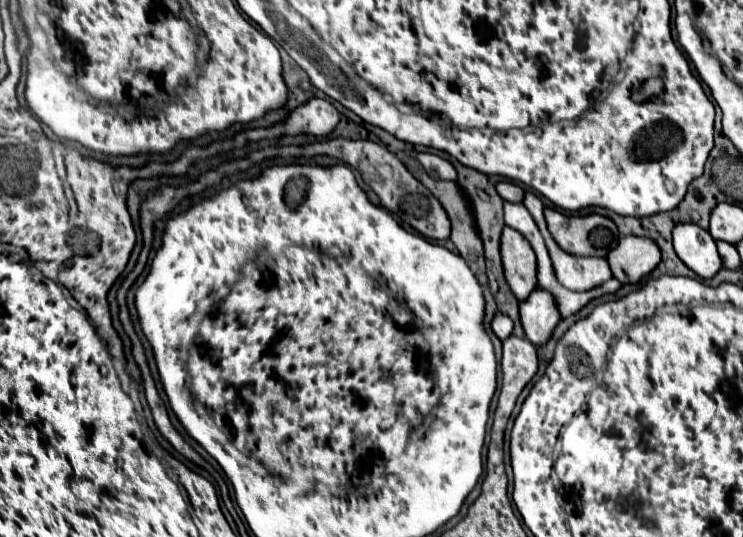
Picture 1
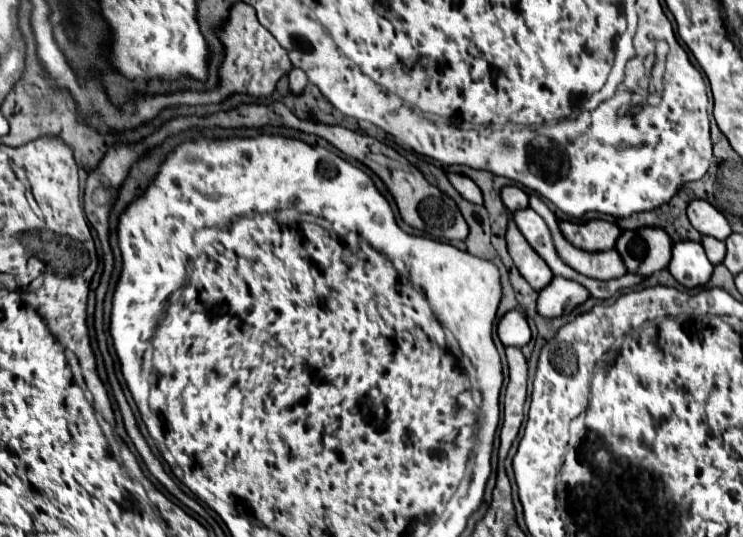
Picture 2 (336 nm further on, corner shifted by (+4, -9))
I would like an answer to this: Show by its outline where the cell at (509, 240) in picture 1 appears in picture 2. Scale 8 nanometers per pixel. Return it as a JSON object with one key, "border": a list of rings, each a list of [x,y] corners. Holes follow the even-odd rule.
{"border":[[[513,221],[507,229],[507,249],[515,267],[535,291],[541,291],[553,279],[553,273],[547,267],[547,263],[531,249],[531,245],[525,241],[525,237],[519,233]]]}

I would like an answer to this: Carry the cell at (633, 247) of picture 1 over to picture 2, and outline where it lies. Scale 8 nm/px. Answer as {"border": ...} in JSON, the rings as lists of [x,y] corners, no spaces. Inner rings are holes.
{"border":[[[643,227],[643,229],[637,229],[637,231],[623,231],[615,243],[615,249],[619,251],[625,267],[629,273],[635,273],[635,275],[643,275],[643,277],[649,277],[661,269],[667,267],[667,263],[671,261],[671,239],[669,235],[663,231],[663,229],[657,229],[657,227]]]}

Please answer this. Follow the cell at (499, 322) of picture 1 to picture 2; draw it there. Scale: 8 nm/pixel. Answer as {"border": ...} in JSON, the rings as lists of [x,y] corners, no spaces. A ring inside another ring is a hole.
{"border":[[[517,309],[505,313],[497,325],[497,335],[501,339],[501,343],[505,347],[515,345],[515,347],[523,347],[529,343],[531,339],[531,331],[527,325],[527,319],[523,317],[523,313],[519,313]]]}

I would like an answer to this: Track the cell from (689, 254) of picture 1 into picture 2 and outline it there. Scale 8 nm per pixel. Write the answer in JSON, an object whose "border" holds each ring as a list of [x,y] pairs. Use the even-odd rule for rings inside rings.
{"border":[[[679,241],[673,245],[673,257],[669,261],[671,275],[685,287],[701,287],[713,275],[713,265],[709,263],[703,245],[697,241]]]}

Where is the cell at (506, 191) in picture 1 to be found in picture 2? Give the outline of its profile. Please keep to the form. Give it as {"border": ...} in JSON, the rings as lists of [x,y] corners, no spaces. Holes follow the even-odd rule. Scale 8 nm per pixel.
{"border":[[[503,187],[501,189],[501,199],[503,199],[503,205],[509,211],[519,211],[519,209],[527,209],[529,207],[527,193],[521,191],[519,187]]]}

